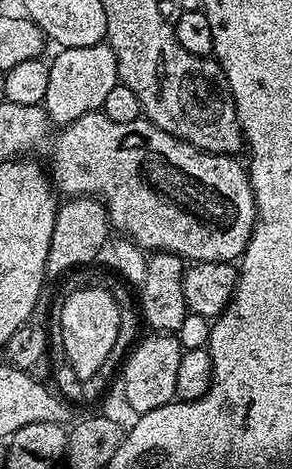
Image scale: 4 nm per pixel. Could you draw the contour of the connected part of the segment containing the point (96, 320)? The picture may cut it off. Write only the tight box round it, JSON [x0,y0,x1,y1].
[56,286,120,379]

